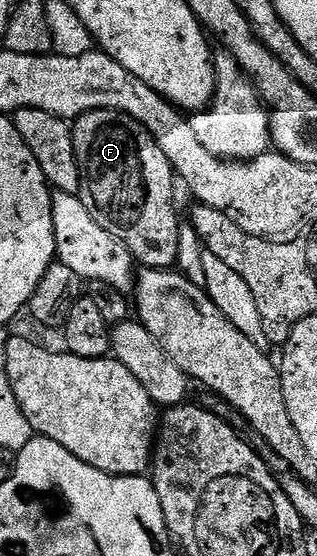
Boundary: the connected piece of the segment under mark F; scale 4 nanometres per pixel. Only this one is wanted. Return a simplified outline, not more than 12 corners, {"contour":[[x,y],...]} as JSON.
{"contour":[[133,117],[71,122],[80,202],[143,268],[172,269],[172,164]]}

